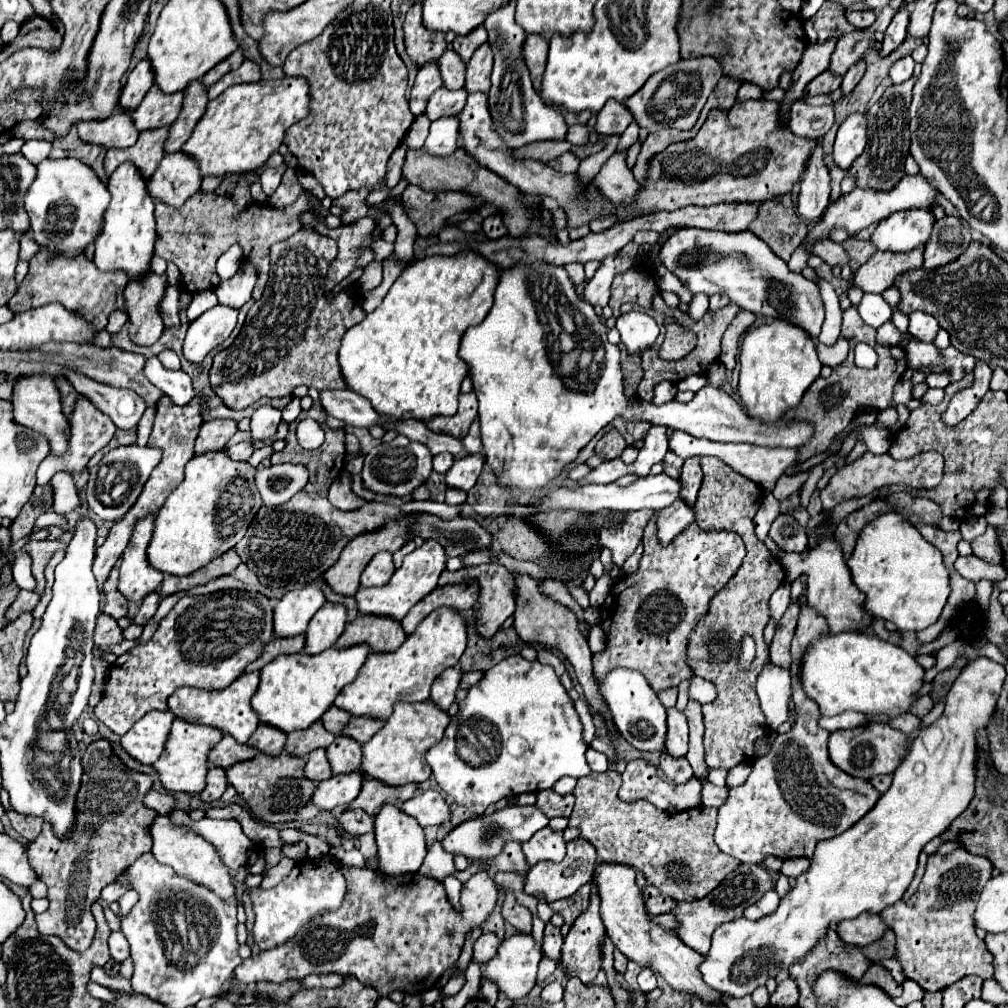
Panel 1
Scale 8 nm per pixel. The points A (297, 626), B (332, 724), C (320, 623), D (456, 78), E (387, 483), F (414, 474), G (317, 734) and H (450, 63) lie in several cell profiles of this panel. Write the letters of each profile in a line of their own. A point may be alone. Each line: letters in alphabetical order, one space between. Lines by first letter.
A
B
C
D H
E F
G

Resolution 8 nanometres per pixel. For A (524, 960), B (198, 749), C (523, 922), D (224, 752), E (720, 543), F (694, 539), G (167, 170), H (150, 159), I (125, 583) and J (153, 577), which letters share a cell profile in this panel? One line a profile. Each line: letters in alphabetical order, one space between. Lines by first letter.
A
B
C
D
E F
G
H
I J

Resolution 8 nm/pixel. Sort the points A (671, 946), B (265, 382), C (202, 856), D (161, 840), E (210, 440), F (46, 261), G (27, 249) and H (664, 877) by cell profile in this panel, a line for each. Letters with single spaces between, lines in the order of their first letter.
A
B
C D
E
F
G
H

